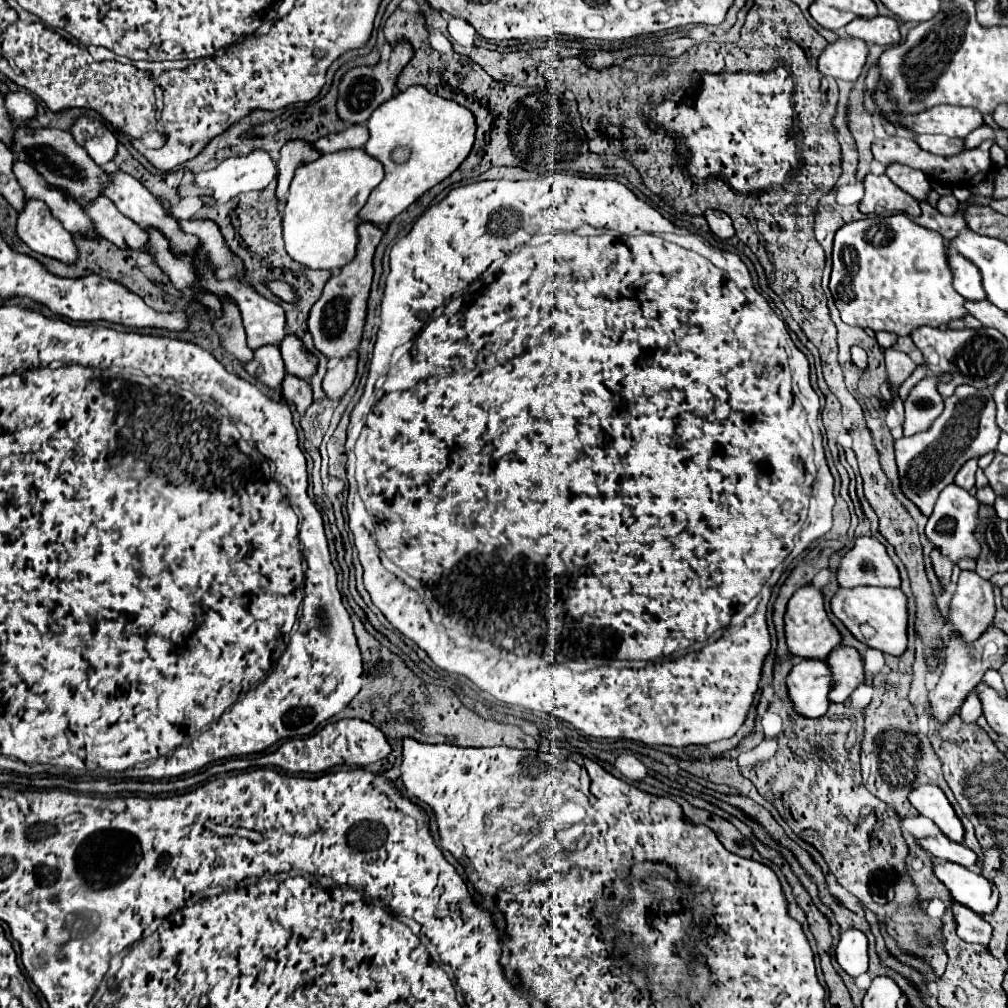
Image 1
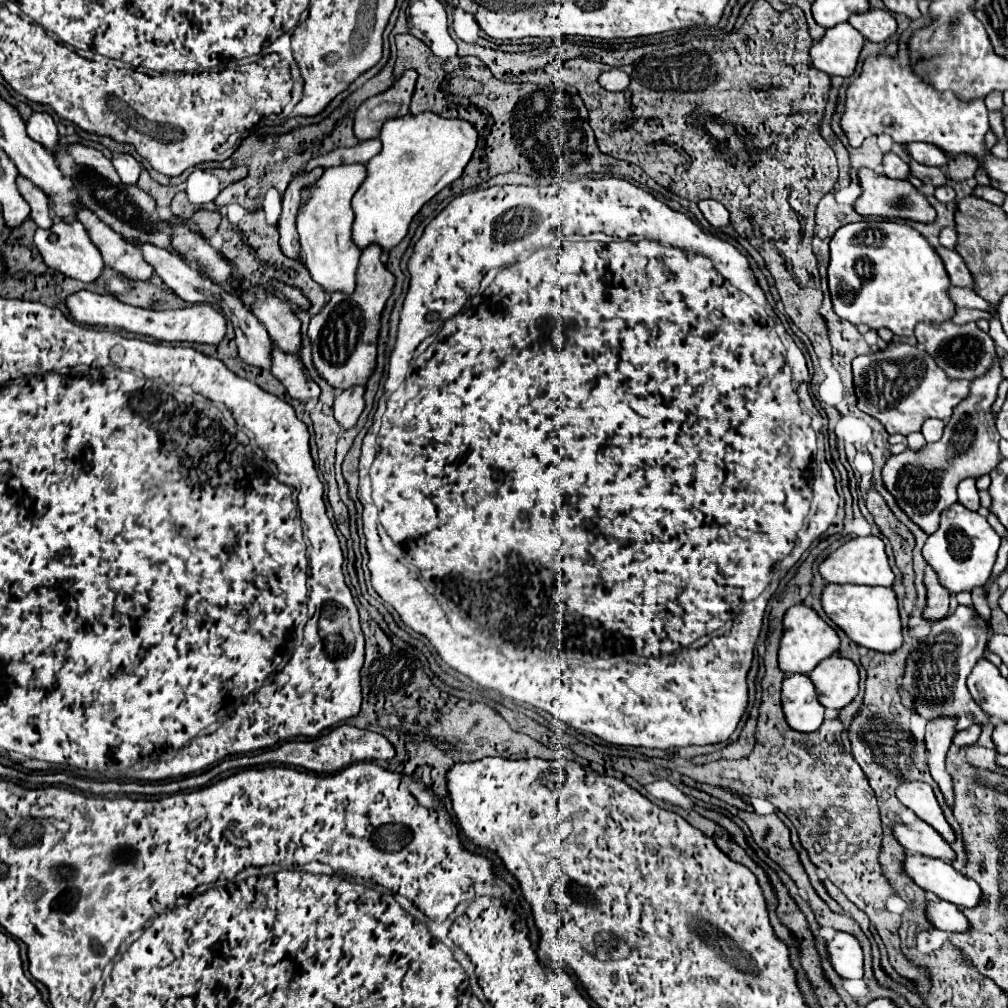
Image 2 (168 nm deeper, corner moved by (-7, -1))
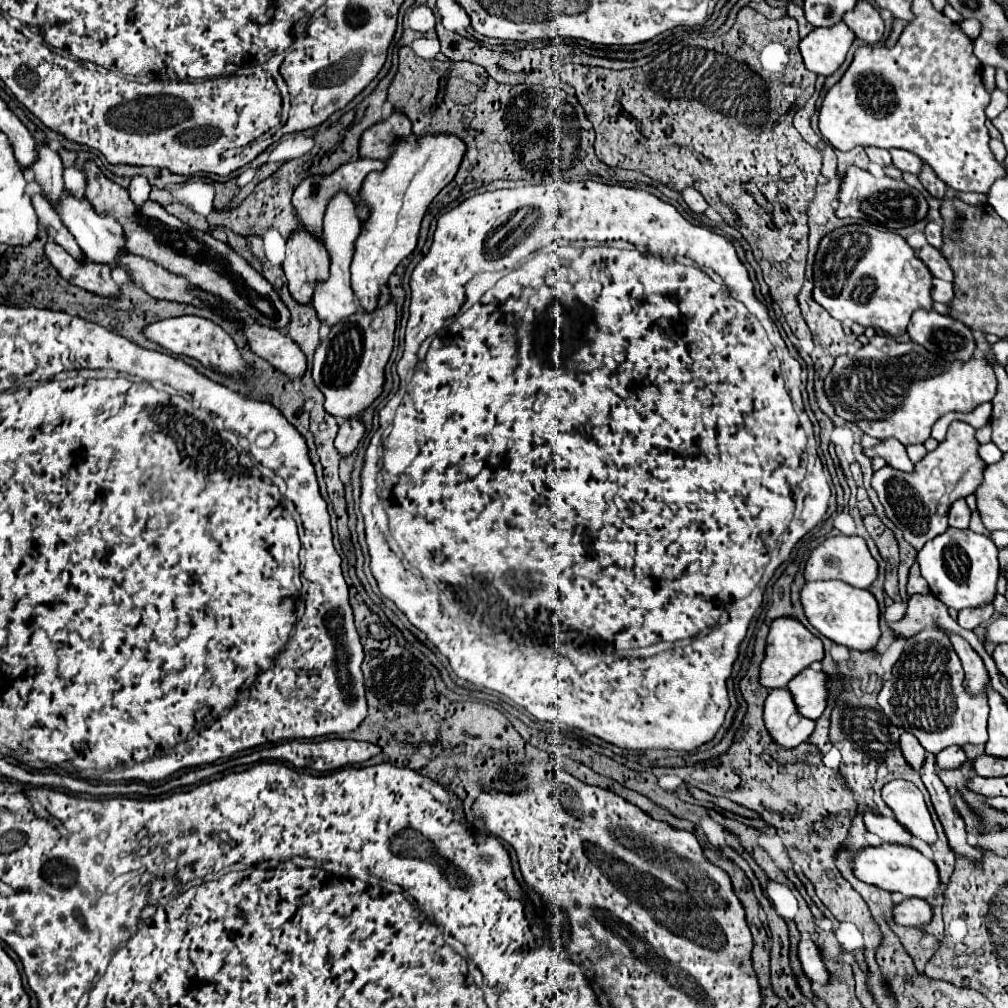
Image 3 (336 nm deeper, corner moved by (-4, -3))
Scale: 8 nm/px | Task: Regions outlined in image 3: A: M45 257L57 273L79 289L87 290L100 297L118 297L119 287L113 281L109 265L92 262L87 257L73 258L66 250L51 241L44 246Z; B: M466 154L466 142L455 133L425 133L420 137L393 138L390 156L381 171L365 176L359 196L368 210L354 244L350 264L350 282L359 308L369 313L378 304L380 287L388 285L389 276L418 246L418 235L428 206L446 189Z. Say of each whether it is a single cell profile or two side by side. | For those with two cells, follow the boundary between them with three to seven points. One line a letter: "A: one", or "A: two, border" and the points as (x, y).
A: one
B: one

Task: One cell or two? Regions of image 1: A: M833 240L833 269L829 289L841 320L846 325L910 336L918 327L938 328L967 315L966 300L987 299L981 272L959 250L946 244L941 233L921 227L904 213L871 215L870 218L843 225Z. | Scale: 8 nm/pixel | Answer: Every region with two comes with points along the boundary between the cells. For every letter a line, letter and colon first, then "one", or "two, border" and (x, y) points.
A: two, border (949, 245), (947, 247), (947, 258), (952, 273), (952, 286), (966, 299)

